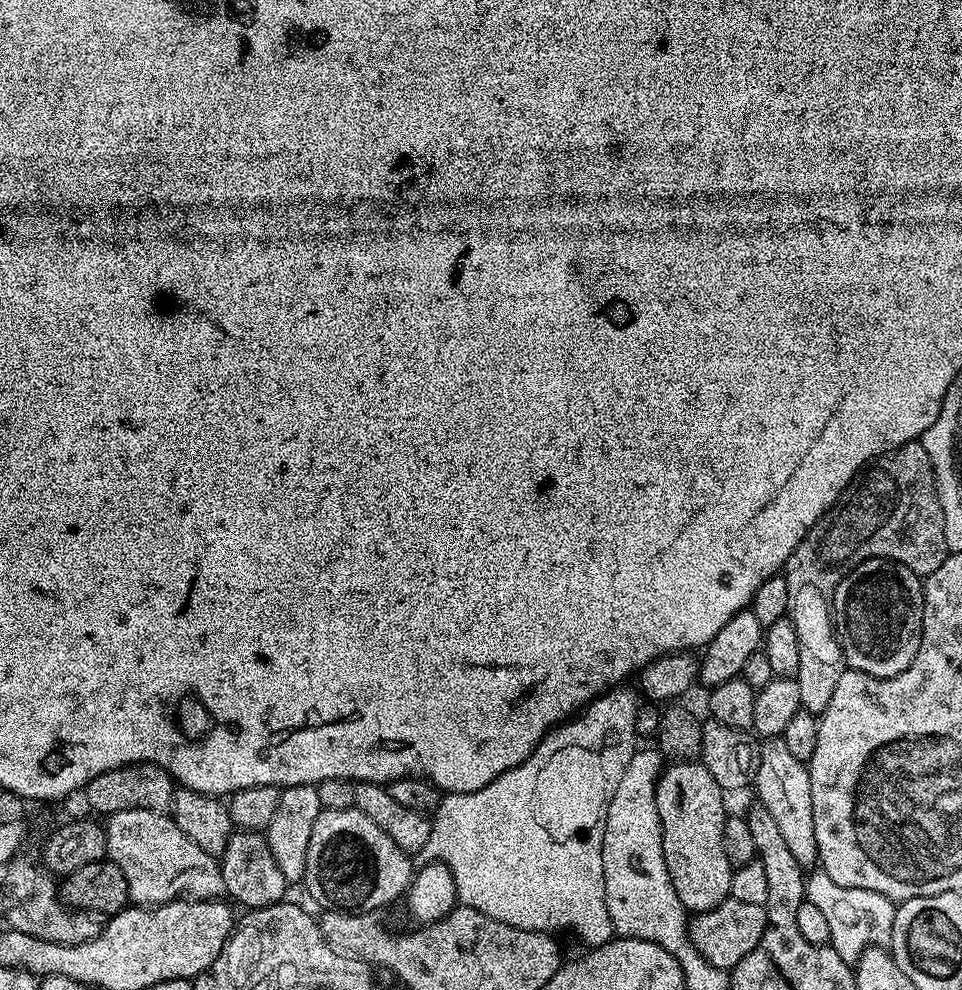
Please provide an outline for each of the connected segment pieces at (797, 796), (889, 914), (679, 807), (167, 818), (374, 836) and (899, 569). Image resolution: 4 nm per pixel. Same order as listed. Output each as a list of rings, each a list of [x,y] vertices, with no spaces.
[[[768,738],[760,746],[760,765],[756,771],[754,789],[758,802],[774,817],[790,854],[798,858],[800,867],[808,870],[819,861],[818,838],[814,838],[814,806],[810,802],[810,774],[807,763],[790,754],[783,738]]]
[[[816,870],[807,877],[806,899],[814,902],[818,911],[826,917],[830,926],[830,946],[838,954],[838,958],[842,958],[842,962],[855,965],[867,948],[887,945],[892,939],[897,905],[882,894],[874,894],[874,890],[838,886],[838,882],[830,878],[830,874]]]
[[[702,762],[669,763],[661,772],[660,781],[656,783],[656,805],[658,818],[662,822],[662,854],[666,858],[666,870],[682,906],[692,914],[709,912],[730,896],[734,866],[729,862],[724,849],[724,796],[726,797],[725,789],[714,782],[714,774],[710,774]]]
[[[122,810],[104,824],[106,856],[126,878],[128,899],[136,906],[169,904],[171,900],[218,900],[225,895],[220,861],[194,846],[171,815],[150,810]]]
[[[354,806],[348,809],[336,810],[325,808],[318,814],[318,822],[314,822],[314,830],[310,834],[310,850],[306,850],[306,874],[304,875],[303,887],[308,887],[308,892],[321,905],[324,910],[335,910],[345,914],[376,914],[379,908],[384,908],[387,904],[392,904],[396,899],[403,897],[407,893],[414,875],[414,867],[410,861],[409,853],[404,852],[398,846],[394,846],[394,842],[390,842],[390,838],[386,838],[386,834],[382,834],[382,830],[378,830],[378,826],[374,826],[374,822],[370,822],[370,818],[366,818],[366,814],[359,812]]]
[[[875,558],[859,564],[855,570],[840,579],[836,593],[832,595],[834,627],[844,651],[844,662],[849,669],[865,672],[871,676],[897,676],[914,662],[922,638],[922,610],[924,609],[924,586],[921,577],[916,576],[897,560]]]

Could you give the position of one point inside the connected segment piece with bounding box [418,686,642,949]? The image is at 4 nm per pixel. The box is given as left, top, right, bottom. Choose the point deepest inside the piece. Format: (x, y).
(527, 850)

